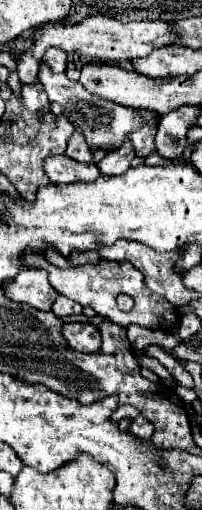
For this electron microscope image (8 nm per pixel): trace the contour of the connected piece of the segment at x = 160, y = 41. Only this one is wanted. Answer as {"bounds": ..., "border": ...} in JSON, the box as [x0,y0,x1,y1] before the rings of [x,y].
{"bounds":[17,16,179,84],"border":[[[87,16],[85,20],[81,20],[79,24],[45,24],[41,28],[35,30],[35,42],[33,48],[27,50],[23,54],[23,58],[17,62],[19,68],[19,78],[23,84],[33,84],[37,82],[37,64],[39,58],[43,56],[43,52],[51,46],[57,46],[65,52],[79,52],[83,56],[89,58],[97,58],[97,60],[113,60],[113,62],[121,62],[121,60],[135,60],[135,58],[145,58],[149,56],[155,48],[163,48],[163,46],[171,46],[177,44],[179,36],[177,32],[167,24],[167,22],[119,22],[107,16]]]}

